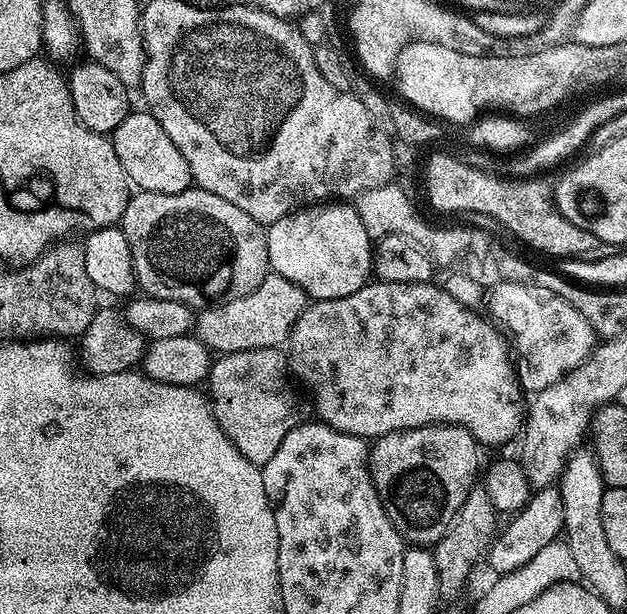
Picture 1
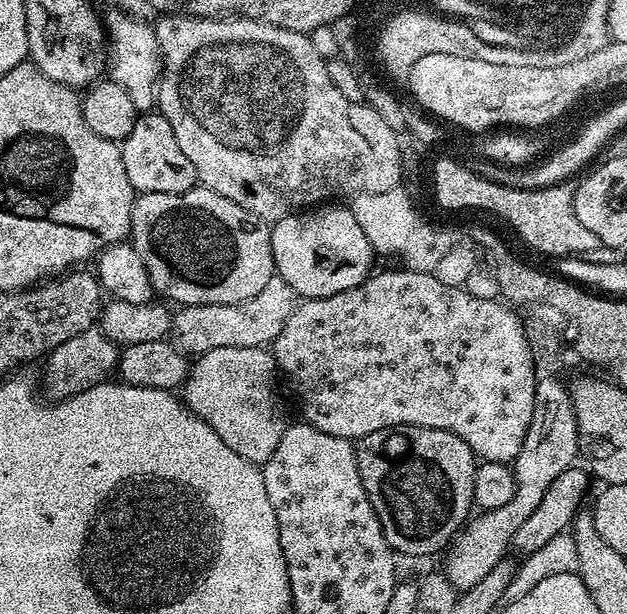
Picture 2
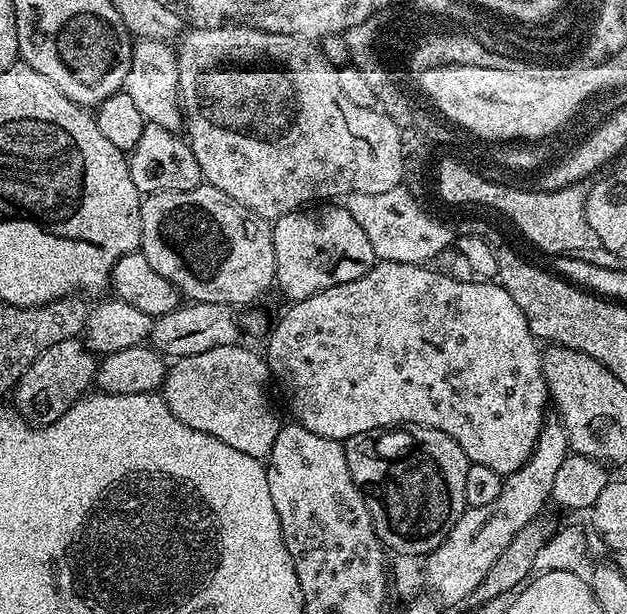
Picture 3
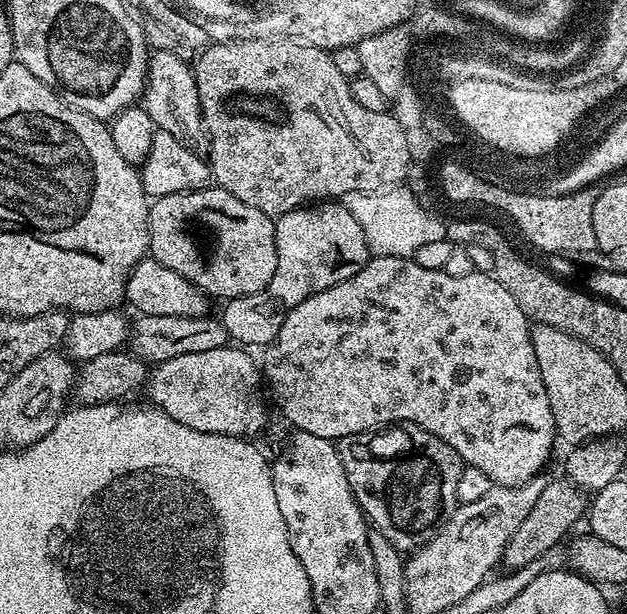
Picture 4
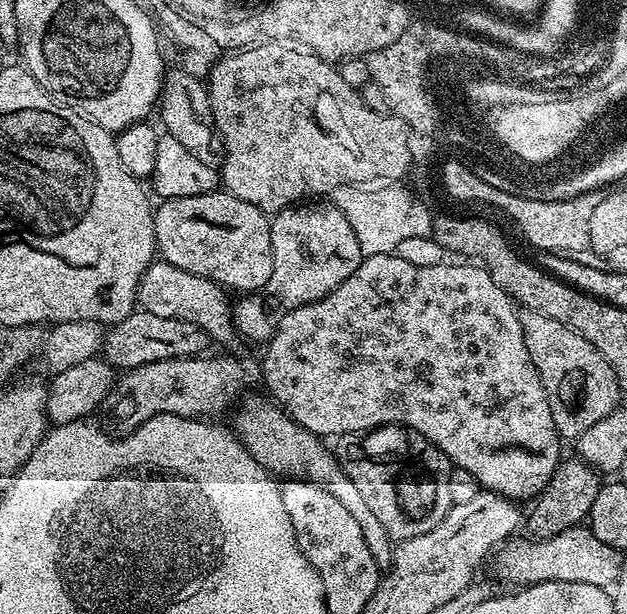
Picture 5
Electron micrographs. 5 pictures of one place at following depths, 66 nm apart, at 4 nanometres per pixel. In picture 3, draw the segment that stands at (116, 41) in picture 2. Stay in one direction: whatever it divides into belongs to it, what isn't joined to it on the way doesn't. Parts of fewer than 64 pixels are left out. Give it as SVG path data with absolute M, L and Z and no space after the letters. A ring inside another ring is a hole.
M140 38L133 43L130 70L126 74L123 91L130 94L130 98L138 106L142 118L149 124L157 124L166 130L179 133L182 128L182 109L180 107L180 88L178 86L178 64L176 62L176 48L167 40L153 40Z

